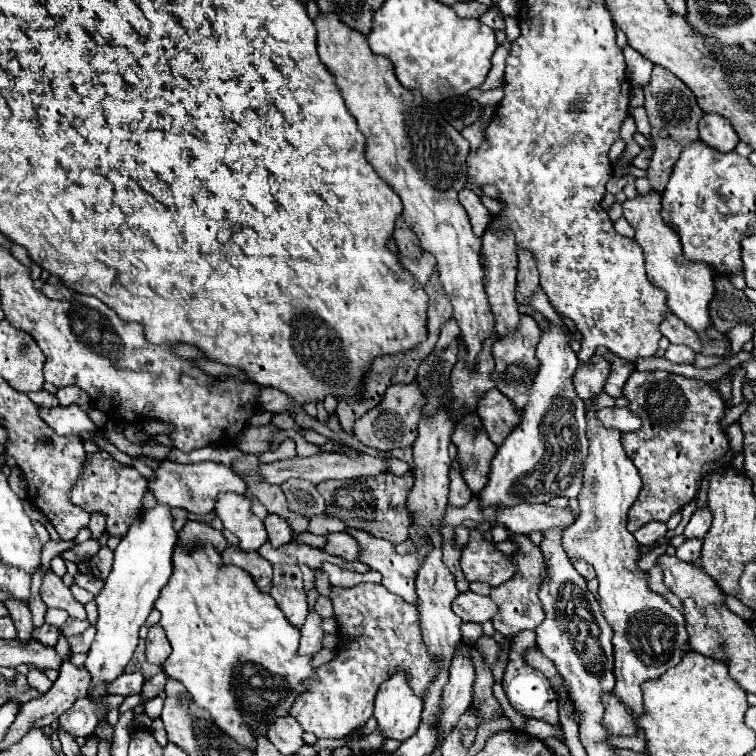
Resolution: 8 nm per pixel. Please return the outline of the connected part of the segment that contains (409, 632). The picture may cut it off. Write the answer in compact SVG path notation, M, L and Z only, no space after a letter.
M361 583L351 589L333 587L329 597L339 625L339 653L333 661L317 669L317 681L311 681L309 689L301 693L289 709L289 715L293 715L305 731L315 733L317 739L341 739L357 731L359 723L371 717L375 681L387 681L391 673L403 669L415 695L423 697L439 671L423 645L415 605L389 593L381 583Z

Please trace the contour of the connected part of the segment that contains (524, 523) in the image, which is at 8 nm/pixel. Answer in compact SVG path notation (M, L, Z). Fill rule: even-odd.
M519 503L515 507L497 507L495 523L507 527L517 535L531 531L545 531L549 527L569 527L575 521L571 509L555 509L551 505Z

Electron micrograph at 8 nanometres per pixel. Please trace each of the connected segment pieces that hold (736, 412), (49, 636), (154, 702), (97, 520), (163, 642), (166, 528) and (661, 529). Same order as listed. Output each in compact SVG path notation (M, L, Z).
M743 399L743 403L741 403L741 405L728 408L726 410L725 417L721 419L723 430L726 431L730 424L738 421L740 416L747 410L747 407L749 407L749 401L747 401L747 399Z
M41 625L33 629L33 639L45 643L45 645L55 645L59 637L59 627L51 627L51 625Z
M153 697L145 703L145 713L151 717L151 719L157 719L161 715L161 709L163 709L163 699L161 697Z
M91 515L91 521L89 521L89 529L93 531L93 539L99 539L105 531L105 521L103 515Z
M159 623L149 627L149 635L147 635L145 643L147 643L147 661L151 661L151 663L163 663L171 653L171 645Z
M157 503L153 509L143 511L129 527L127 535L115 549L115 561L105 587L97 595L99 621L97 635L85 659L85 667L91 673L93 691L89 697L101 699L107 695L105 683L117 679L125 665L131 661L133 651L139 643L139 627L145 623L153 611L153 603L159 597L159 591L167 585L173 573L173 549L177 545L177 531L173 529L173 515L167 505Z
M647 523L647 525L643 525L639 531L635 531L635 539L637 539L639 543L655 543L655 541L659 541L665 533L667 533L667 525L665 525L665 523Z

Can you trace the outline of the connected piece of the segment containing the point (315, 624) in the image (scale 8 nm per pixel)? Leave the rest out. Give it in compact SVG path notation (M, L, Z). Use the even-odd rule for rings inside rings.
M315 611L309 613L305 625L301 627L301 645L299 655L315 655L323 647L323 637L327 633L323 631L323 617L319 617Z

